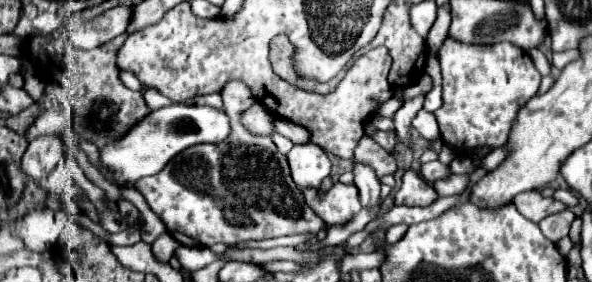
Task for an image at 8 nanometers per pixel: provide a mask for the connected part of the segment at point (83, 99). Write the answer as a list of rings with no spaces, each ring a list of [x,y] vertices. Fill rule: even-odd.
[[[62,27],[50,36],[40,36],[34,38],[32,42],[32,52],[38,58],[46,58],[50,60],[50,64],[57,64],[59,68],[64,66],[64,72],[74,88],[74,92],[70,92],[72,100],[74,100],[74,128],[76,132],[96,144],[98,148],[102,148],[104,144],[112,142],[114,138],[124,136],[132,124],[136,124],[140,118],[144,118],[146,114],[150,114],[150,108],[146,106],[142,92],[132,92],[128,90],[120,78],[118,78],[118,66],[116,66],[116,52],[124,42],[124,34],[114,38],[112,42],[106,42],[104,46],[98,46],[94,50],[74,50],[70,48],[65,35],[62,35]],[[60,43],[62,49],[60,50]]]

